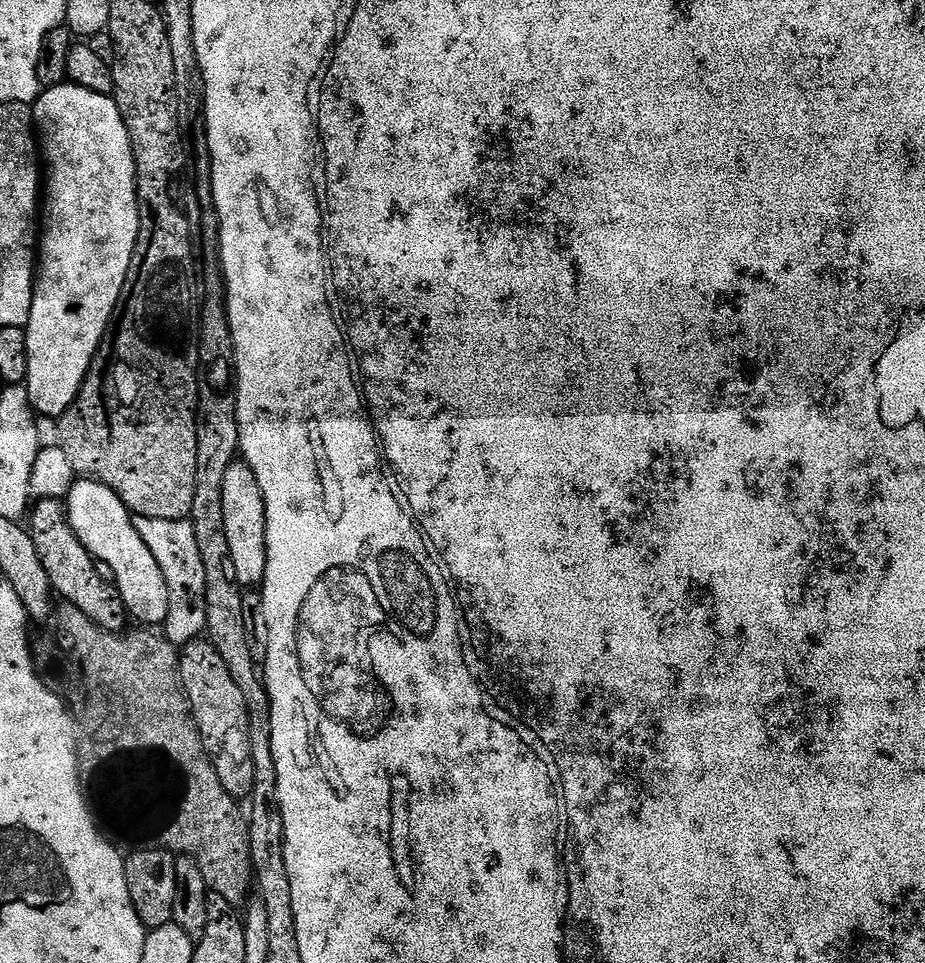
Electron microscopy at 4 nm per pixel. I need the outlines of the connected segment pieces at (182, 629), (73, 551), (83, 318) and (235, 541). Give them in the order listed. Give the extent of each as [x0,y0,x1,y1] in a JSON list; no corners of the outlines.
[[134,516,206,648],[26,499,130,632],[26,82,140,418],[222,458,266,590]]

